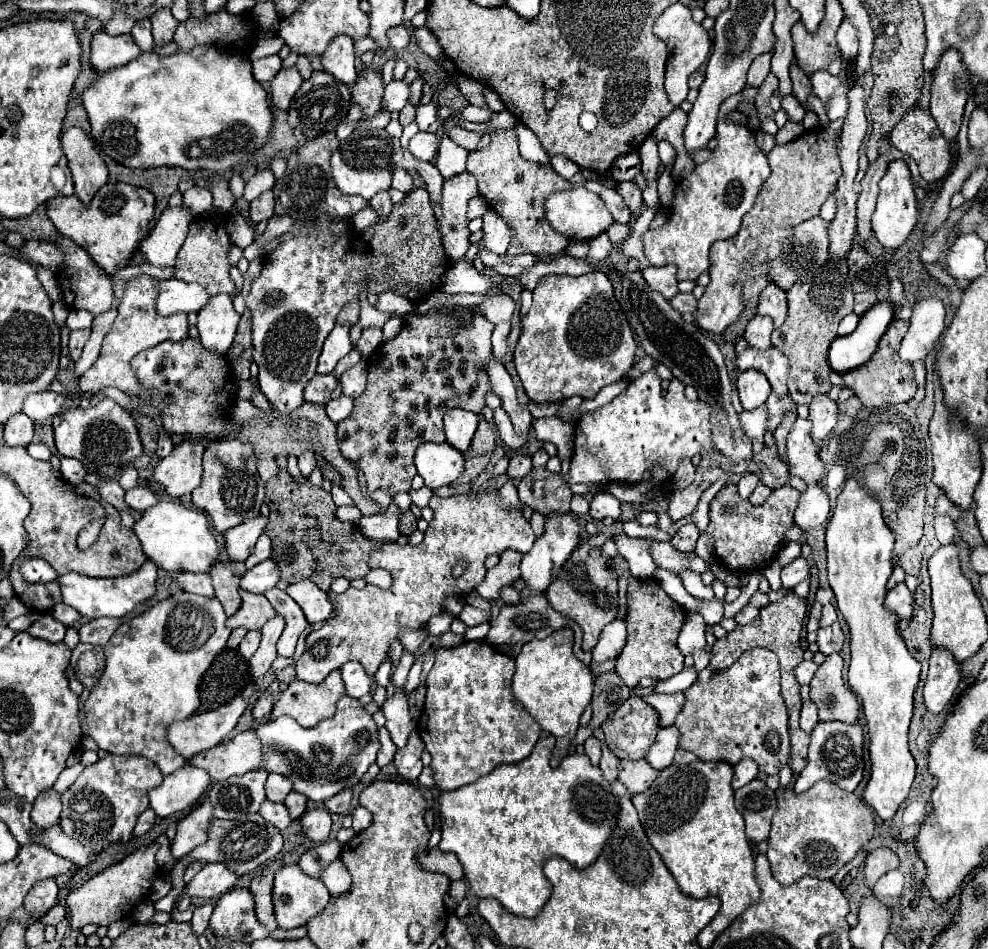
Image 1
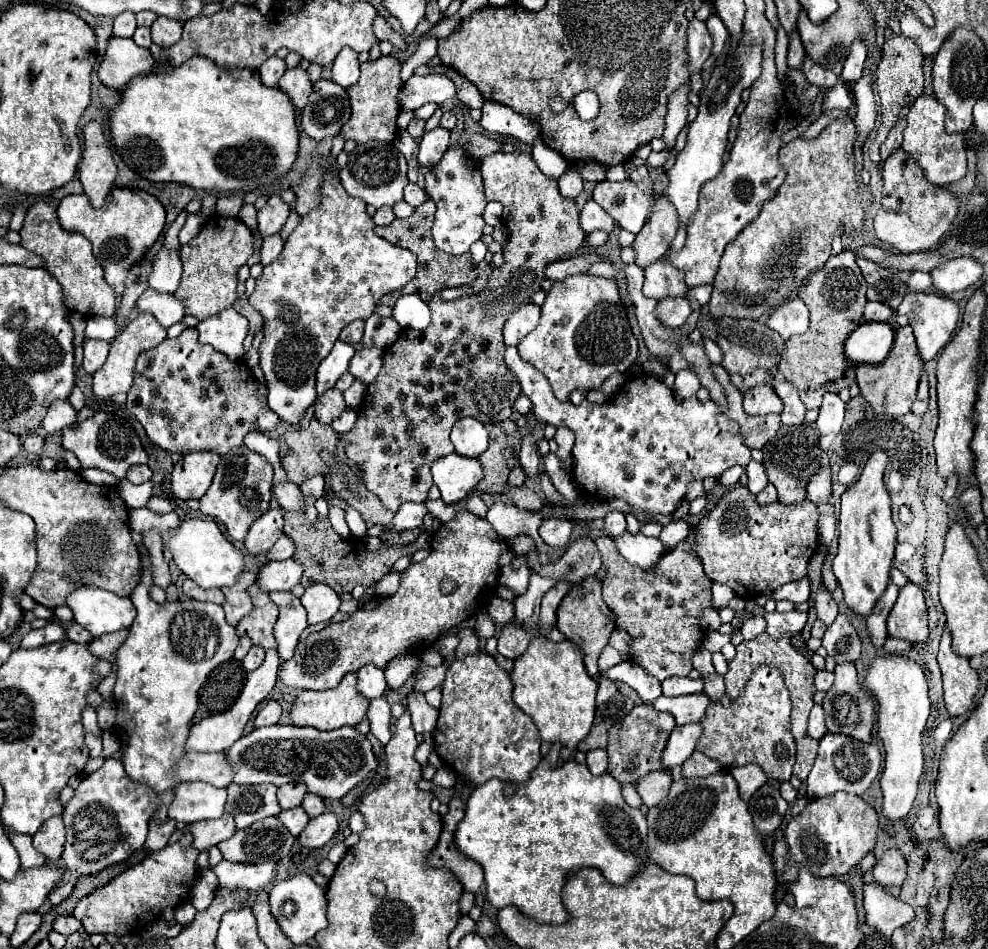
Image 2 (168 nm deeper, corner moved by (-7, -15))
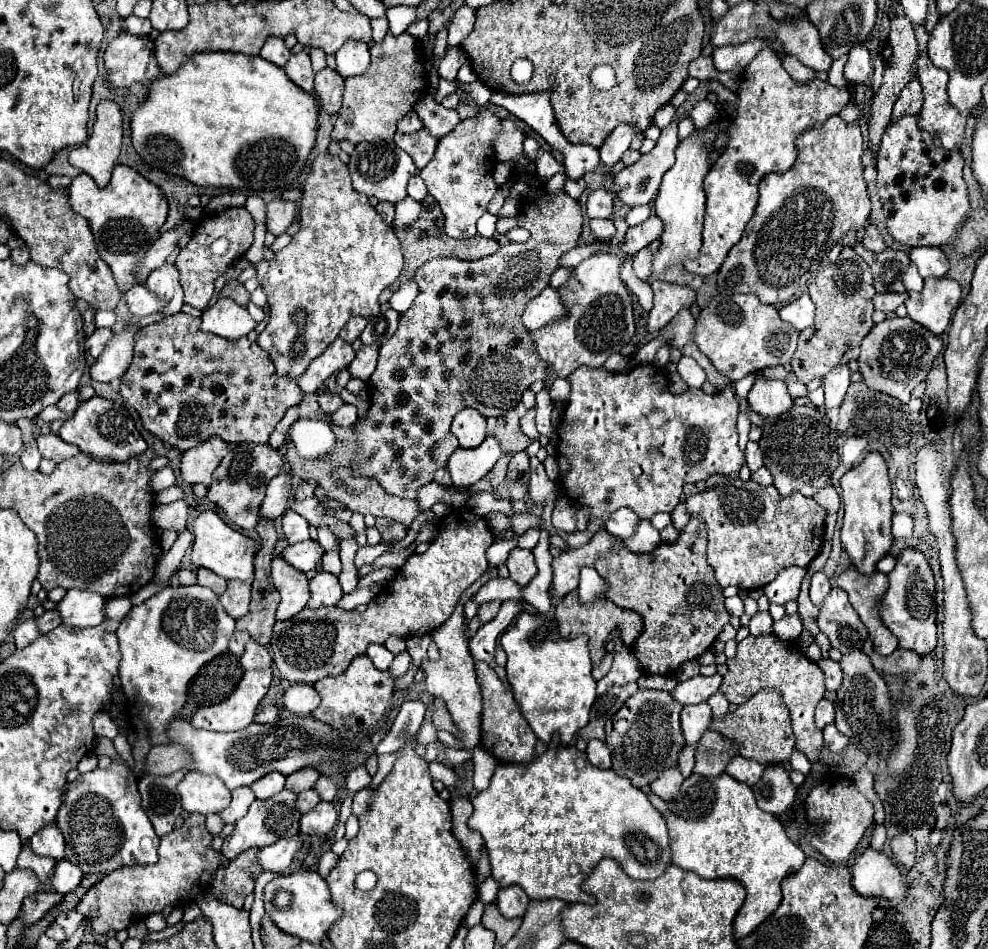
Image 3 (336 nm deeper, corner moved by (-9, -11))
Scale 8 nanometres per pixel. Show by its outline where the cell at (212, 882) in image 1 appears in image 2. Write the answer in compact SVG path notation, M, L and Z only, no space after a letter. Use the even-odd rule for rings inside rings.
M222 859L216 867L212 867L216 873L220 887L228 889L248 889L248 891L262 891L266 885L272 883L276 875L276 863L232 863Z

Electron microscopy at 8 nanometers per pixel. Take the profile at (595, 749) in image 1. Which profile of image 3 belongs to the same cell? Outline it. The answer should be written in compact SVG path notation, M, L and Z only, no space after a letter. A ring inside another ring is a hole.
M588 741L588 749L586 749L586 755L590 759L590 763L594 767L600 767L600 769L608 769L610 767L610 751L606 747L604 741Z

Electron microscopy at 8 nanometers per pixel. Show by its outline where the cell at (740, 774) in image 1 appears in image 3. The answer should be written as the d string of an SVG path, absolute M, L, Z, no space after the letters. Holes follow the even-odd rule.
M740 755L732 757L732 761L726 767L728 775L732 775L734 779L738 779L740 783L746 783L750 787L762 777L762 771L764 771L764 765L756 763L754 759L744 759Z

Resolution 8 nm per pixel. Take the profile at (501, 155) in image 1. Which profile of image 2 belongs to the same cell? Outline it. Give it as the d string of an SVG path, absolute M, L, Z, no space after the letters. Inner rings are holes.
M492 153L480 161L480 171L484 177L486 199L500 201L508 211L502 213L502 223L508 229L508 255L504 255L504 265L496 267L488 277L482 291L464 295L460 299L442 299L442 289L432 293L428 307L432 311L432 323L424 331L402 329L398 341L384 351L384 365L376 377L376 383L368 385L364 403L358 409L358 419L350 433L340 439L346 443L348 459L358 467L362 483L380 497L382 505L390 511L398 511L406 501L426 501L432 487L430 467L436 459L452 453L450 429L462 417L474 417L484 421L484 425L494 425L512 415L514 401L520 397L520 383L508 371L504 363L504 339L502 327L516 311L516 307L528 304L527 297L540 291L544 271L550 263L574 255L582 241L584 231L578 223L578 207L572 199L564 199L558 191L558 183L548 179L528 153Z

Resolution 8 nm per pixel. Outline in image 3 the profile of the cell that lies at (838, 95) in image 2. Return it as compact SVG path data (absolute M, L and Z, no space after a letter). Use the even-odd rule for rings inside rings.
M844 55L844 59L838 59L838 61L834 61L832 63L832 69L828 71L828 81L832 83L832 85L838 85L838 87L846 87L846 79L844 79L844 75L842 75L842 67L844 67L844 63L846 63L846 55Z

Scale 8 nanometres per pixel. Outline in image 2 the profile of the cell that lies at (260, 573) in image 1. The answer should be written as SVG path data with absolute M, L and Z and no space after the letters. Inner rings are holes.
M284 559L284 561L268 561L258 573L258 583L264 591L290 591L300 583L304 567L300 561Z

